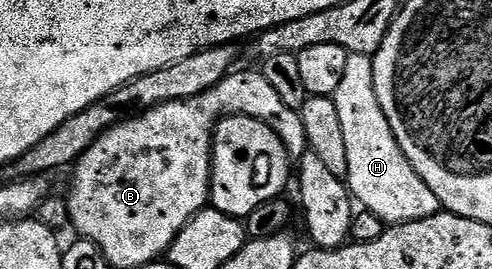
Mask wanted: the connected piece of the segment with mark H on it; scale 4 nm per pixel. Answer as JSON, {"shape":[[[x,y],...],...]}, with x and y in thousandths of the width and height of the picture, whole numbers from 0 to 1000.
{"shape":[[[707,204],[701,242],[701,286],[693,286],[693,316],[685,316],[679,357],[685,390],[685,435],[693,435],[693,483],[701,491],[701,569],[709,580],[709,643],[703,684],[717,729],[720,751],[732,773],[756,784],[770,814],[780,814],[780,833],[801,836],[856,822],[864,807],[892,796],[892,736],[864,688],[860,662],[839,628],[831,584],[807,539],[807,509],[799,509],[799,480],[766,375],[762,305],[758,301],[758,219],[750,204]]]}

